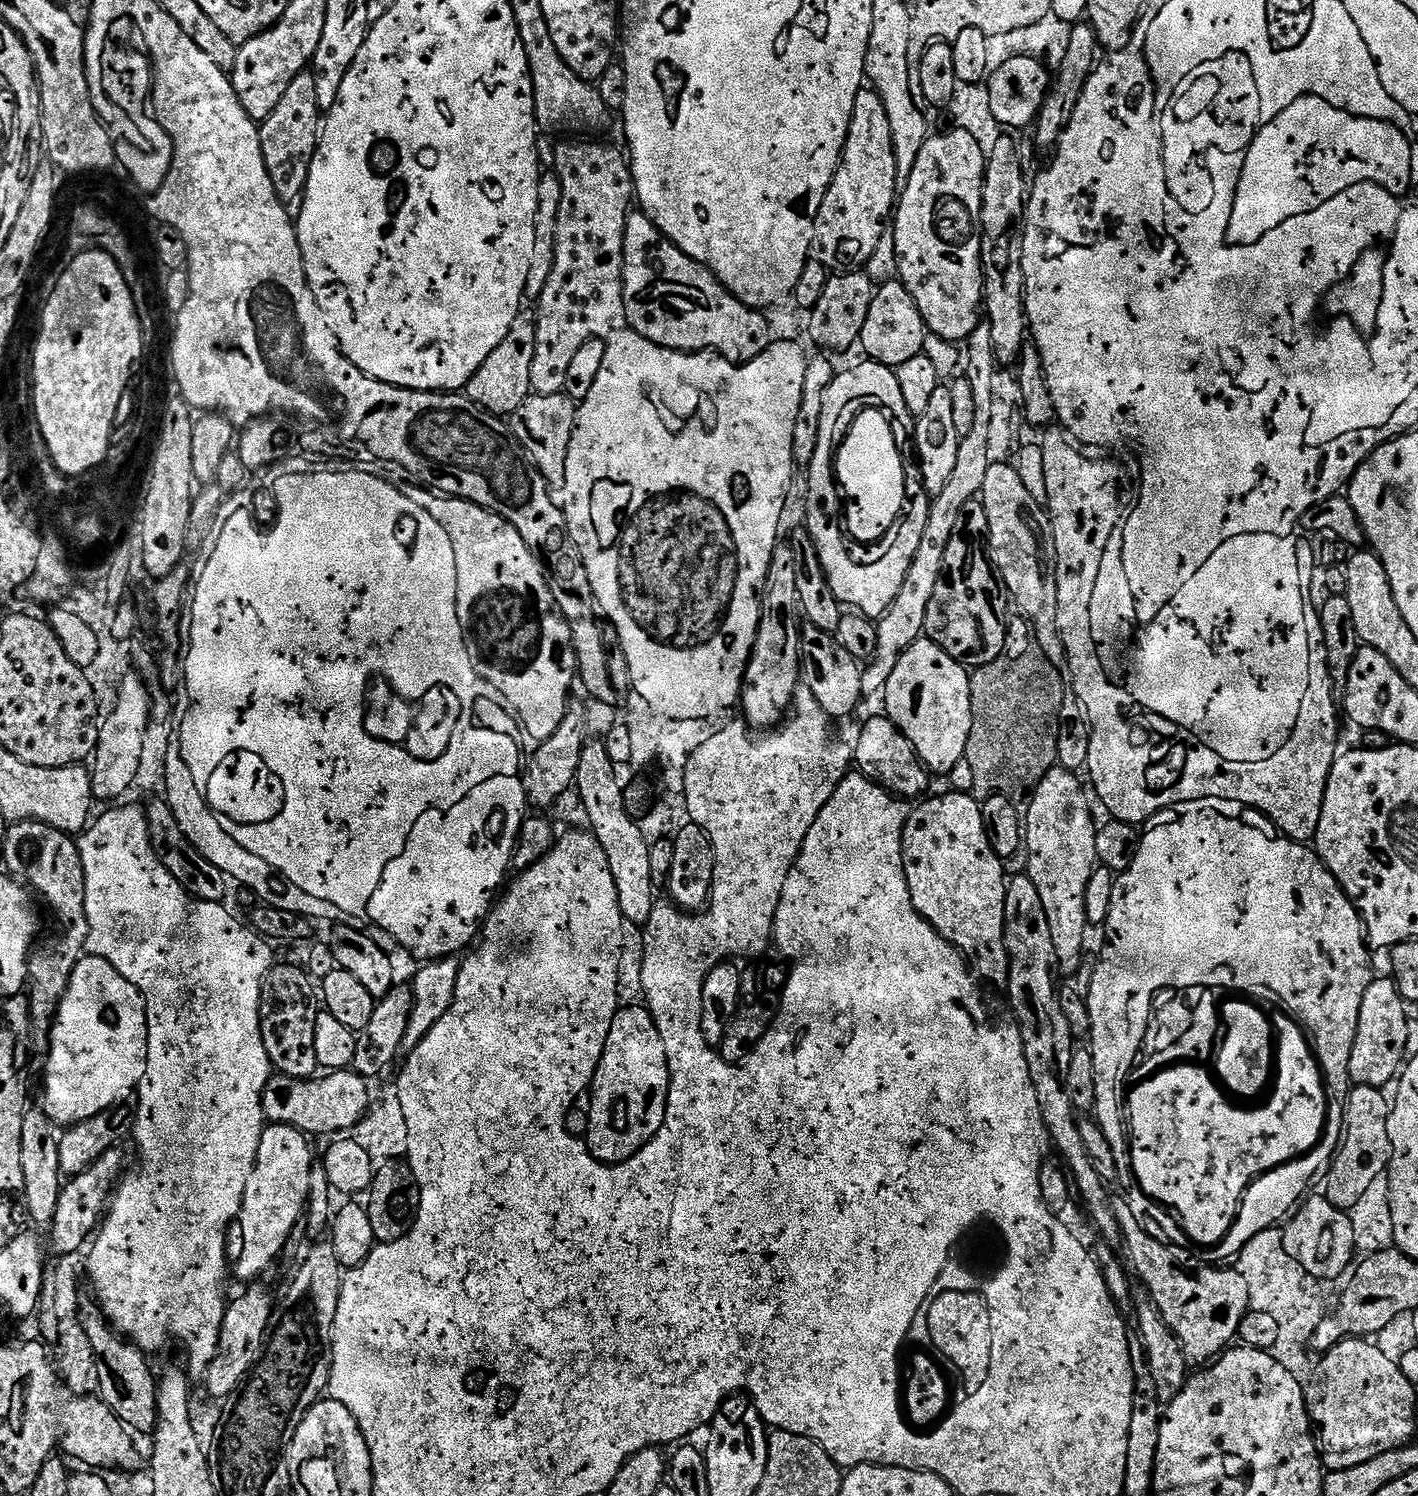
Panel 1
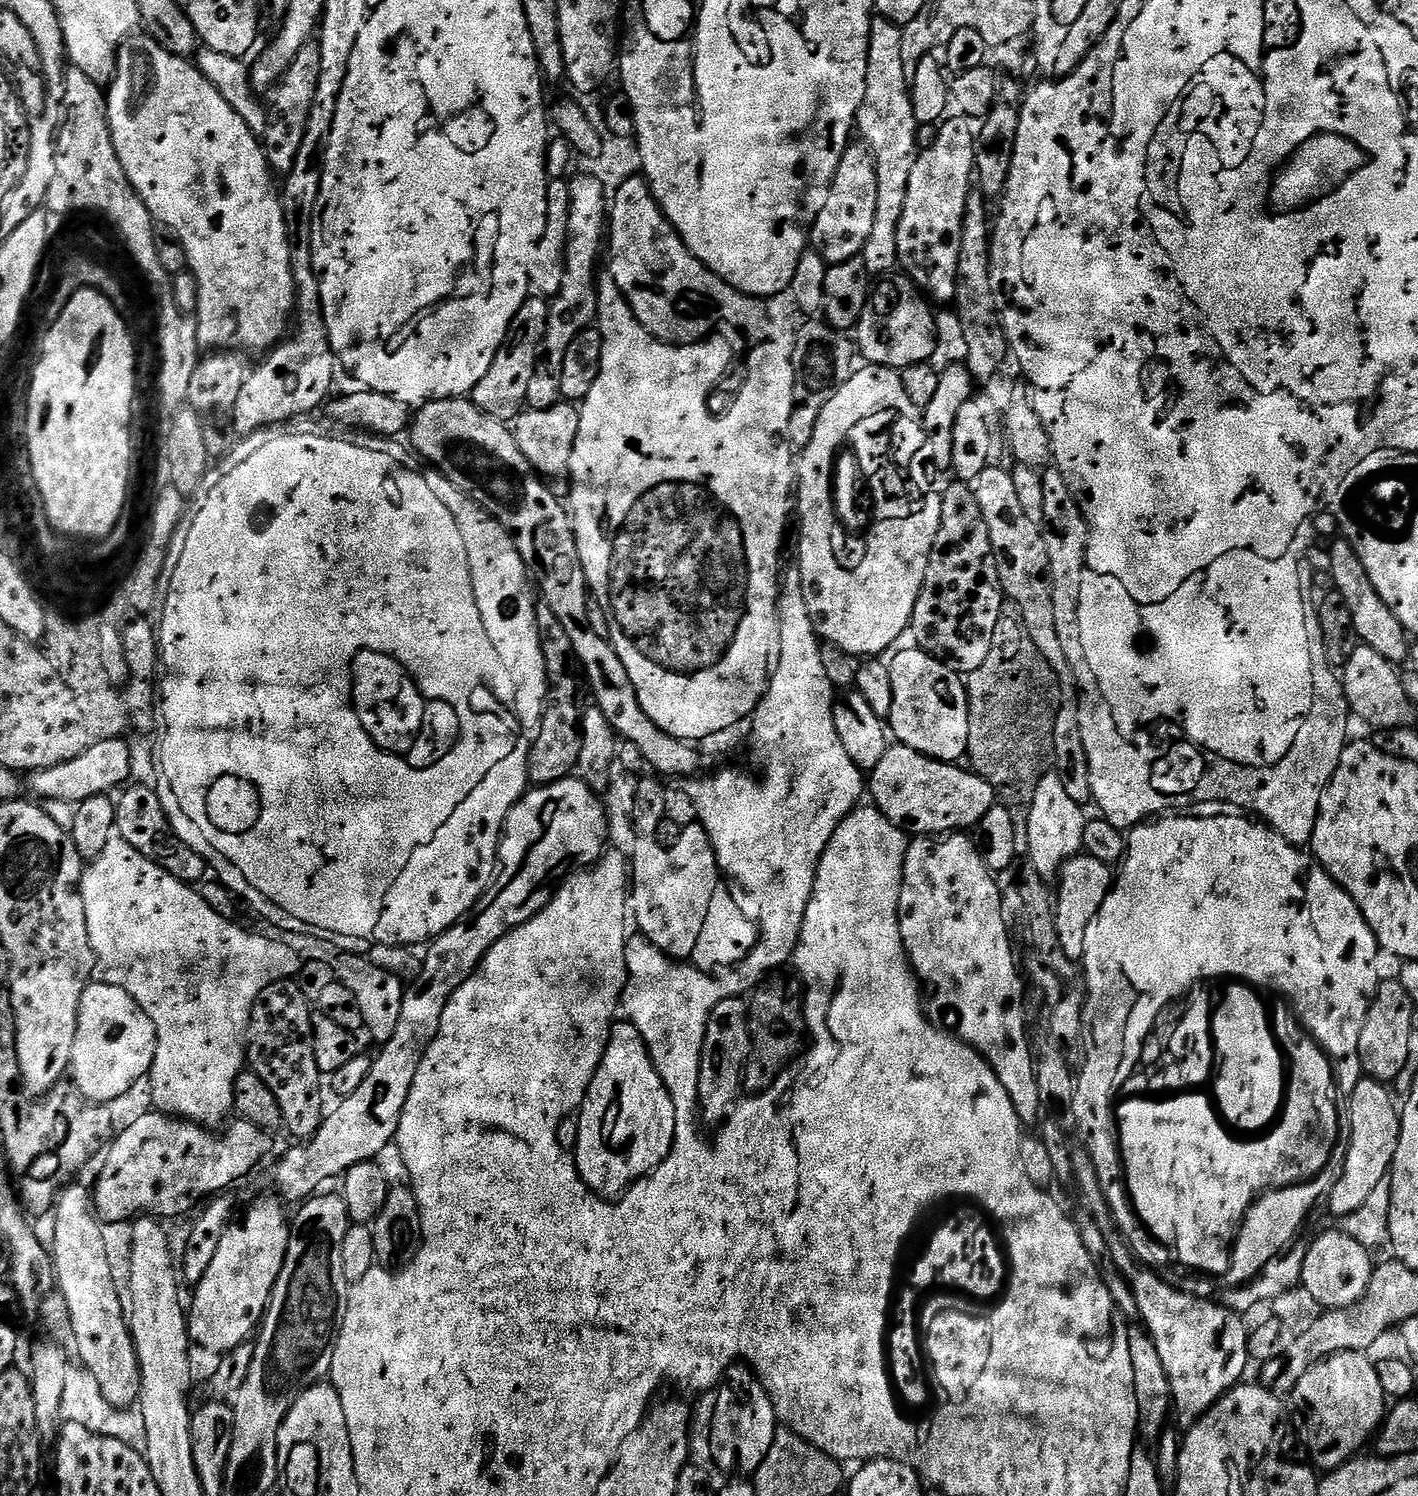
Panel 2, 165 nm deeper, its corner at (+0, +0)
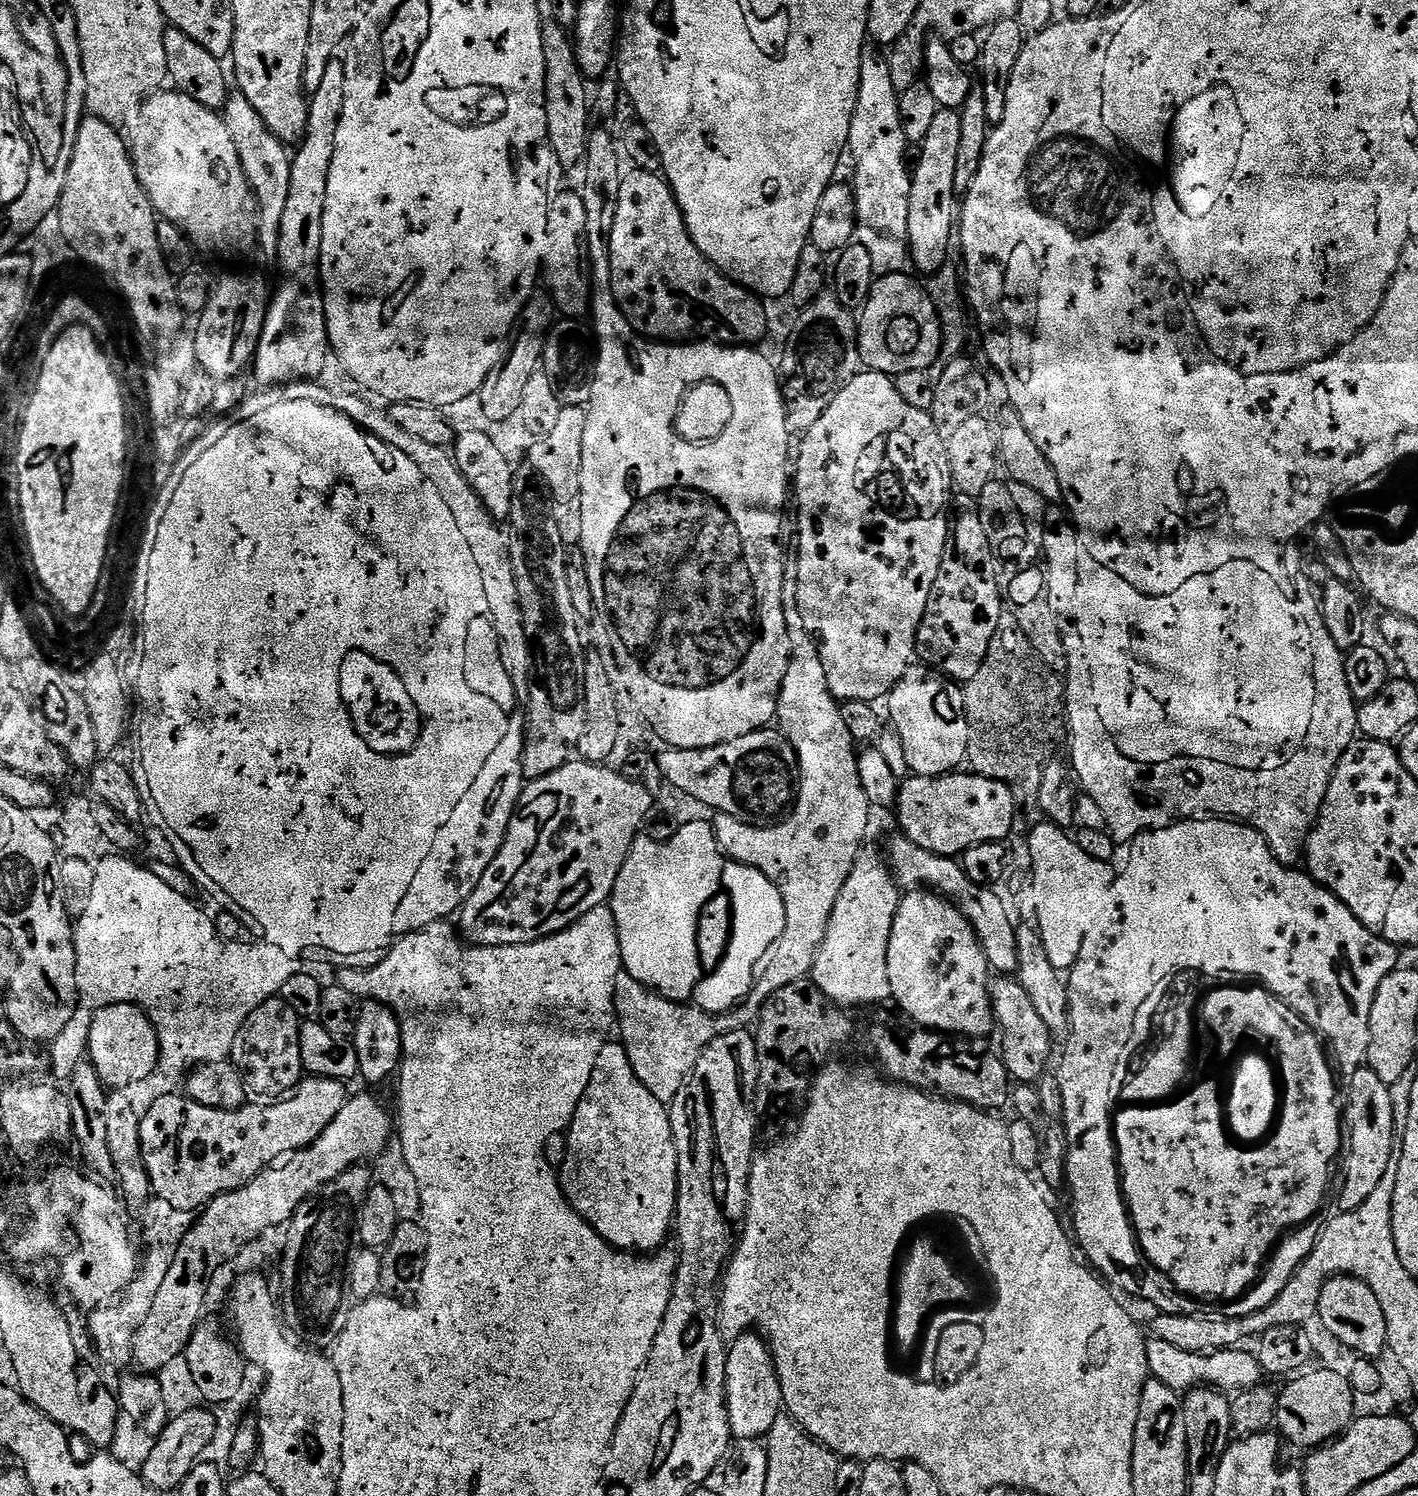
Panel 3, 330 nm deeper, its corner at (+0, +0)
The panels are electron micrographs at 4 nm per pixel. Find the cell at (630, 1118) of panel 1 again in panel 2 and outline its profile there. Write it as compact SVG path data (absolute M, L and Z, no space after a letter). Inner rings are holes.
M627 1022L613 1023L612 1033L608 1035L608 1045L604 1051L604 1057L598 1066L598 1070L594 1074L594 1082L590 1082L588 1092L584 1095L584 1102L578 1109L578 1121L578 1140L574 1149L576 1169L582 1178L582 1182L586 1182L586 1186L589 1190L596 1193L598 1196L603 1196L605 1198L619 1197L621 1194L628 1191L628 1187L630 1187L630 1185L635 1184L636 1181L641 1180L644 1176L650 1176L653 1170L655 1170L655 1168L657 1168L657 1166L659 1166L660 1163L662 1163L670 1154L672 1143L674 1142L676 1107L674 1106L674 1102L670 1102L670 1094L666 1090L666 1086L662 1082L662 1078L658 1074L658 1070L654 1066L654 1062L650 1058L648 1047L642 1038L642 1034L638 1034L638 1030L633 1026L633 1024Z

